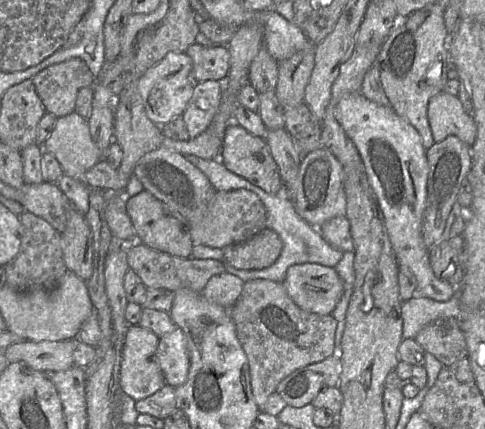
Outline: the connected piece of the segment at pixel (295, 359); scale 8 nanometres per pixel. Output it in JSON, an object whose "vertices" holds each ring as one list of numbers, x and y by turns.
{"vertices":[[253,279,246,282,238,301,230,308,230,316,248,359,251,390,261,412,264,411,268,397,275,392,284,378,297,369,336,355,336,319,332,314,319,315,299,308,289,297,282,282,267,279]]}

